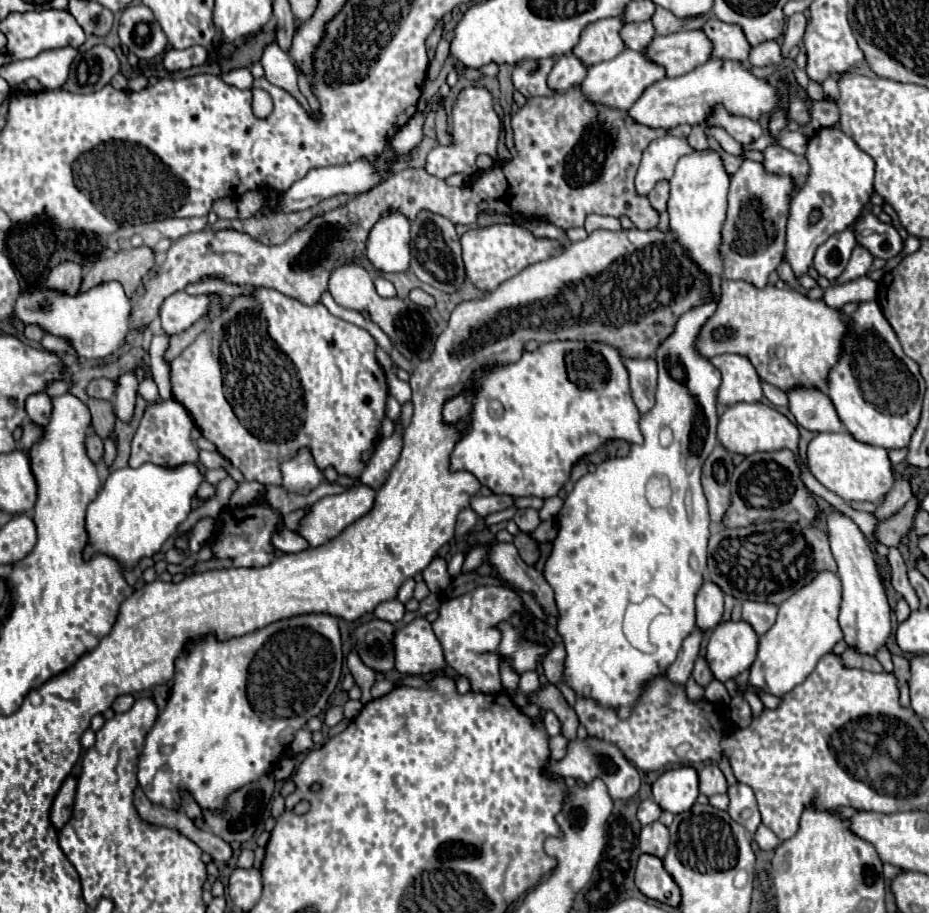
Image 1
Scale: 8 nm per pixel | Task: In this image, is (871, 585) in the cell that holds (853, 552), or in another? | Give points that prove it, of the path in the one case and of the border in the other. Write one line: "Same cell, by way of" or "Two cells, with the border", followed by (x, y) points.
Same cell, by way of (863, 569)

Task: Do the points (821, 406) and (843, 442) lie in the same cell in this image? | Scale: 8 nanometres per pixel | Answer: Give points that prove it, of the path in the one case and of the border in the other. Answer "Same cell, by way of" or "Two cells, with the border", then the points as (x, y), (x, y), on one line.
Two cells, with the border (813, 435), (824, 432), (839, 432), (845, 429)

